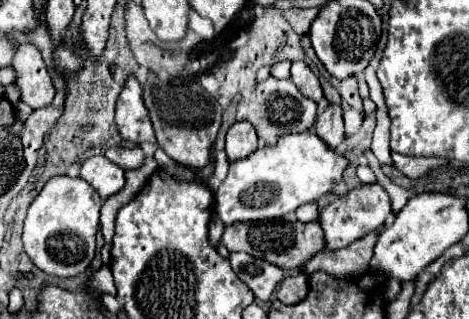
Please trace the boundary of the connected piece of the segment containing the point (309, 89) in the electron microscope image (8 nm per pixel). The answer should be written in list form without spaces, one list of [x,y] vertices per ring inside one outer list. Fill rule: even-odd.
[[[295,61],[291,65],[291,81],[297,85],[297,89],[301,89],[301,93],[313,101],[319,101],[323,97],[323,89],[319,85],[319,79],[315,77],[315,73],[309,69],[309,65],[305,61]]]

